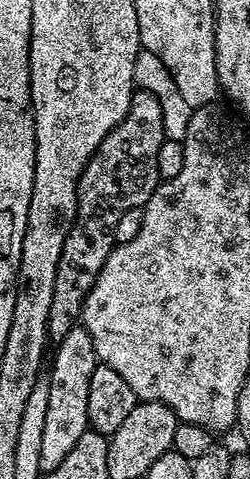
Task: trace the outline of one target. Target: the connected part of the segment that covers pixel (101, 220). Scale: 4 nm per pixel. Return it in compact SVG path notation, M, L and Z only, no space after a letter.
M134 92L131 107L122 121L99 143L95 155L86 163L77 184L77 217L63 243L59 263L55 267L55 292L51 294L49 339L56 343L80 322L81 307L107 255L114 247L113 228L127 211L145 206L157 190L157 156L159 147L167 140L164 133L163 112L154 94Z

